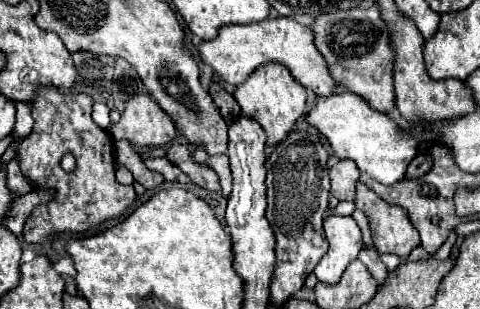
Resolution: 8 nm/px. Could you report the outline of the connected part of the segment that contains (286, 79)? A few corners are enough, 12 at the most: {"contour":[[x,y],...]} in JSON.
{"contour":[[275,62],[237,86],[241,112],[267,146],[307,112],[305,88]]}

